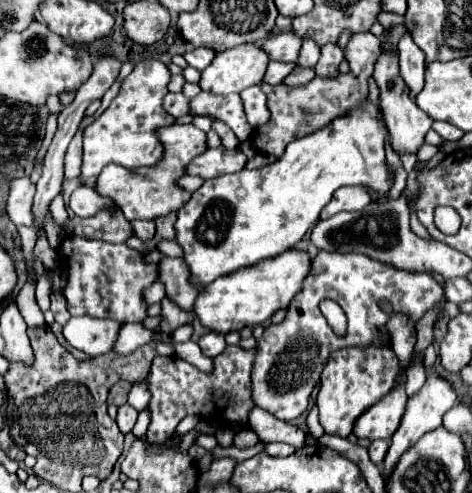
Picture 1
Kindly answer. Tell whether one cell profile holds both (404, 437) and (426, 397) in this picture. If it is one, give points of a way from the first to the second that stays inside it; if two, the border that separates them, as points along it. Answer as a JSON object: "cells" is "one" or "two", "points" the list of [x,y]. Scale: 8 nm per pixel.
{"cells":"one","points":[[415,415]]}

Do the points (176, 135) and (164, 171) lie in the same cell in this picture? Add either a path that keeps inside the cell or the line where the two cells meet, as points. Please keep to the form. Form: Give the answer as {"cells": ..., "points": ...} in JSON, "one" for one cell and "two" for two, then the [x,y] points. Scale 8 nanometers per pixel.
{"cells":"one","points":[[184,142]]}

